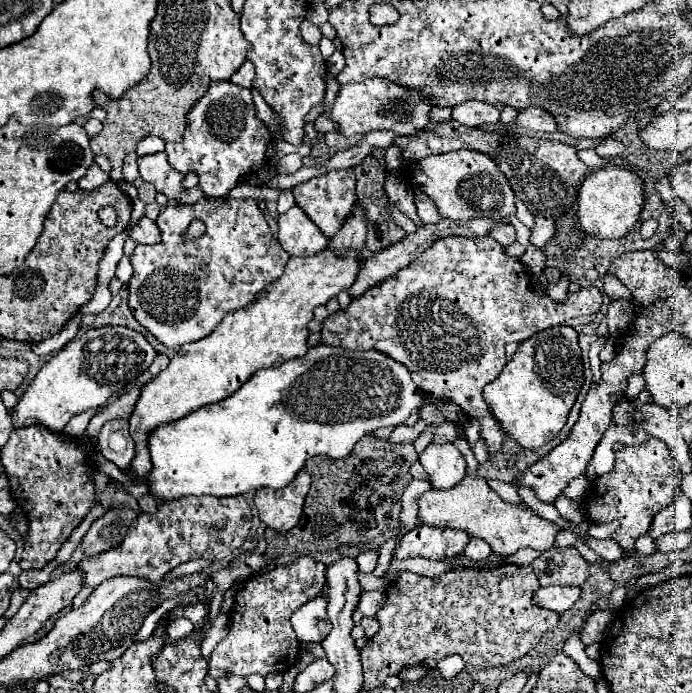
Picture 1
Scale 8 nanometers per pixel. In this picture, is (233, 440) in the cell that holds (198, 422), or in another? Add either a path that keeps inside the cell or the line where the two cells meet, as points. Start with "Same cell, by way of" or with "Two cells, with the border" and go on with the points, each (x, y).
Same cell, by way of (220, 423)

